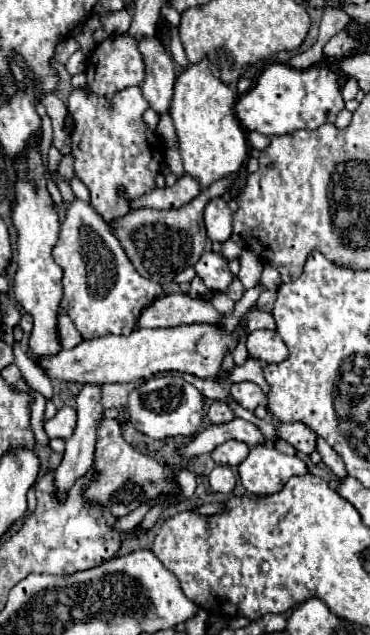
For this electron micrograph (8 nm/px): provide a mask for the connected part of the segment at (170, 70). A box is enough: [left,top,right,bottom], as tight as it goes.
[137,35,177,113]

